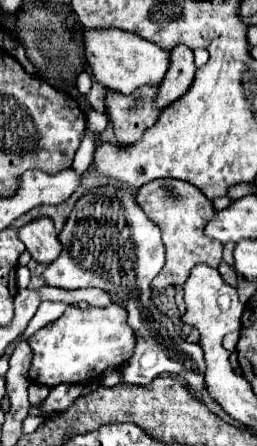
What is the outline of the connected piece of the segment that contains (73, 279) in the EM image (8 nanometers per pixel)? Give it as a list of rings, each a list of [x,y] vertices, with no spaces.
[[[113,185],[87,193],[71,211],[63,231],[59,233],[59,241],[63,251],[43,271],[45,283],[67,289],[99,287],[129,311],[129,325],[135,329],[137,347],[135,355],[121,371],[121,381],[129,385],[147,385],[159,375],[179,375],[187,381],[189,393],[203,403],[203,393],[207,389],[203,381],[203,349],[199,349],[199,343],[183,341],[173,323],[151,299],[151,281],[165,263],[163,241],[157,225],[153,225],[143,209],[139,209],[135,195],[129,189]]]

